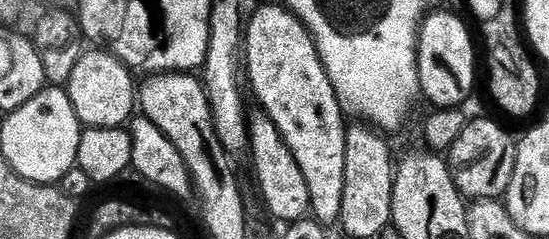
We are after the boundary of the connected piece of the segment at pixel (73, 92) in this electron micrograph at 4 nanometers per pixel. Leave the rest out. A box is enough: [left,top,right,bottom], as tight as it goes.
[65,49,137,128]

